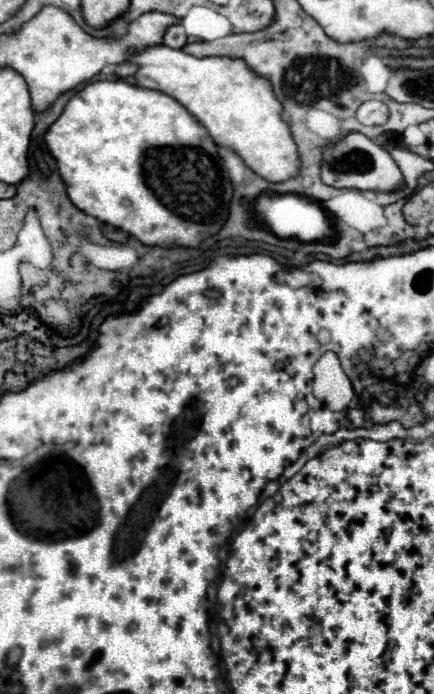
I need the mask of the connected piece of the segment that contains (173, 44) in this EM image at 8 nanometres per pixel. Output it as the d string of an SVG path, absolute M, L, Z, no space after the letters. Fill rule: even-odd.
M174 24L166 30L164 34L164 44L170 46L170 48L182 48L186 44L186 34L184 34L184 28L180 24Z

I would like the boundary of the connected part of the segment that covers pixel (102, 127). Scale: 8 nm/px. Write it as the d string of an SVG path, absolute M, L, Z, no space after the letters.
M124 80L90 82L66 102L60 118L54 124L50 124L50 128L46 130L44 142L46 142L50 154L54 156L56 164L58 164L58 172L60 172L64 184L66 184L68 198L74 202L74 206L80 208L82 212L90 214L90 216L96 216L100 222L106 222L106 224L110 224L114 228L120 228L120 230L126 230L130 236L138 238L146 246L174 246L174 244L178 244L178 246L192 246L194 248L206 236L216 234L228 218L228 204L230 204L230 198L232 198L232 184L230 184L228 172L226 172L226 168L224 168L224 164L218 156L216 144L210 138L208 130L202 124L198 124L194 120L194 116L188 110L184 110L184 106L180 106L168 94L160 94L158 90L144 90L144 88L126 84Z

